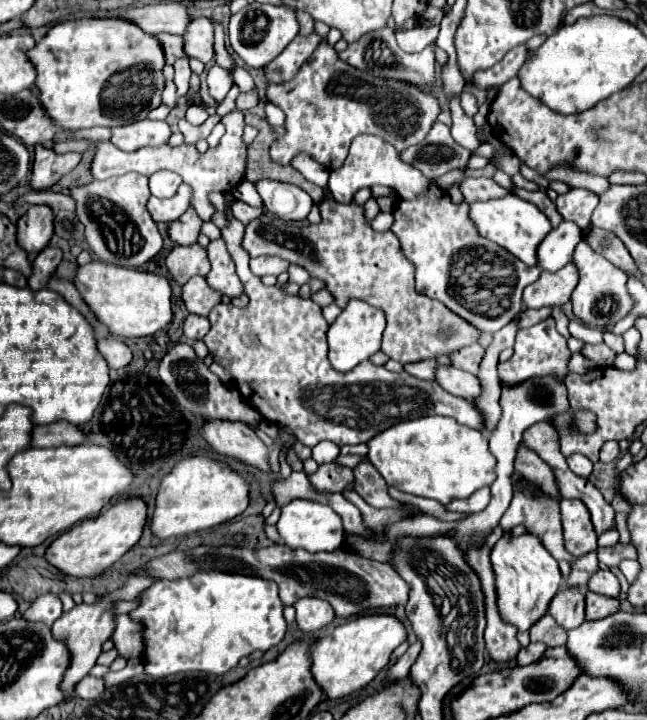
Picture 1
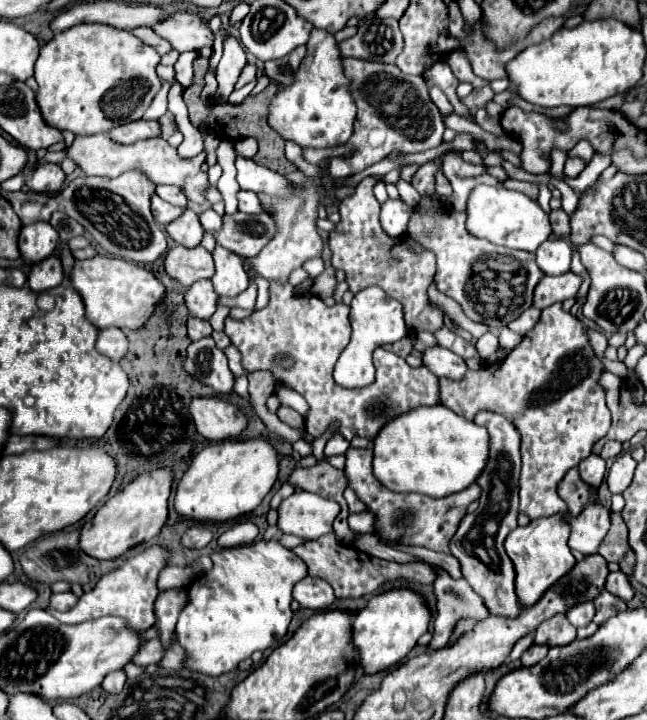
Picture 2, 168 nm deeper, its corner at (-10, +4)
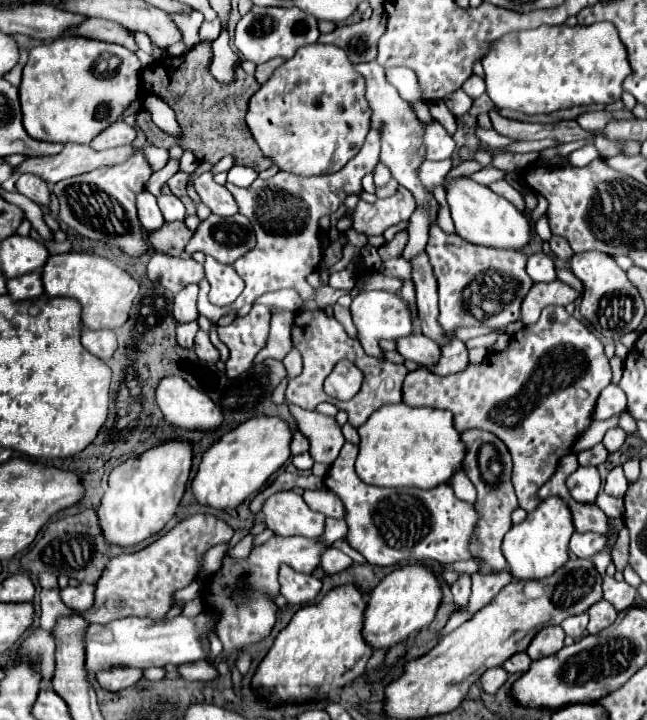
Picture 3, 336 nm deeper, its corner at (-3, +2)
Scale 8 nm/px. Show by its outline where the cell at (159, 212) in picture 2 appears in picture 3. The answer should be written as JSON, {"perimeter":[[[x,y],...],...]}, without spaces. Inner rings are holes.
{"perimeter":[[[141,192],[137,198],[137,212],[139,212],[139,220],[143,224],[143,228],[147,232],[157,230],[159,226],[163,226],[163,214],[155,202],[155,196],[151,192]]]}

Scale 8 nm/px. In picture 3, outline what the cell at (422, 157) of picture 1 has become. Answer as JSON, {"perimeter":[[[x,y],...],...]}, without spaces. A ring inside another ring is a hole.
{"perimeter":[[[399,186],[397,194],[385,200],[377,200],[375,204],[359,202],[353,214],[353,228],[361,234],[383,234],[389,226],[409,220],[413,210],[417,208],[417,202],[413,194]]]}

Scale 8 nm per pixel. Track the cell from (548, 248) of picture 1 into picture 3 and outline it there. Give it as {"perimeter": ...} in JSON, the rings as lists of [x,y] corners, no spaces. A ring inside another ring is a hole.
{"perimeter":[[[543,250],[531,254],[529,262],[527,262],[527,274],[533,278],[533,282],[553,282],[553,280],[557,280],[553,256],[543,252]]]}

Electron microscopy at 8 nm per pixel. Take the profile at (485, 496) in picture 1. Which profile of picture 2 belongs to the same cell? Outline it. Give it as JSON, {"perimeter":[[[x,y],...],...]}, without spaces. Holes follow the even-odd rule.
{"perimeter":[[[350,448],[346,452],[346,468],[344,476],[348,478],[348,488],[356,492],[356,496],[366,504],[366,510],[374,514],[374,532],[382,544],[402,544],[402,546],[424,546],[434,552],[450,554],[450,540],[458,530],[458,524],[464,516],[464,510],[470,502],[480,498],[480,488],[470,484],[470,488],[456,492],[454,496],[446,498],[430,498],[416,492],[398,494],[388,490],[386,486],[378,484],[372,476],[372,450],[370,448]],[[454,518],[454,520],[452,520]]]}

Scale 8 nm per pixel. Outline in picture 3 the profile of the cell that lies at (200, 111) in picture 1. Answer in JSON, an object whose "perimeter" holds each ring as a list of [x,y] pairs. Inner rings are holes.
{"perimeter":[[[207,170],[195,180],[195,190],[199,192],[201,200],[211,208],[213,214],[219,216],[233,216],[239,212],[239,206],[227,186],[219,186],[213,180],[213,172]]]}

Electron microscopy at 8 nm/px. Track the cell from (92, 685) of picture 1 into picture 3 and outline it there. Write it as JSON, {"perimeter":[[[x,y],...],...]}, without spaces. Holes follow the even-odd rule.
{"perimeter":[[[115,668],[115,670],[105,670],[97,674],[97,682],[101,688],[109,692],[119,692],[123,688],[133,686],[139,678],[143,676],[143,670],[131,670],[131,668]]]}

